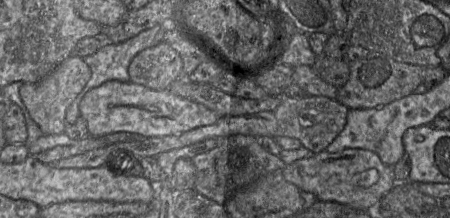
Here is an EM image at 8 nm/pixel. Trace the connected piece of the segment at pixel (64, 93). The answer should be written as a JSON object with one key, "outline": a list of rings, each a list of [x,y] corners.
{"outline":[[[70,56],[42,80],[36,83],[23,83],[20,97],[32,120],[39,126],[43,135],[61,134],[66,128],[65,115],[68,107],[83,90],[92,72],[86,62],[78,56]]]}

